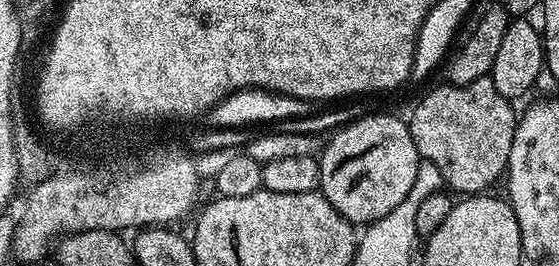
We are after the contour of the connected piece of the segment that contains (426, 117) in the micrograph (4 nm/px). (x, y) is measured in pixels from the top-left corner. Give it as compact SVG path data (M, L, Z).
M481 78L472 84L456 86L445 84L430 90L414 106L414 111L408 117L410 135L418 149L419 159L436 164L440 168L440 176L443 183L451 191L459 190L459 195L473 196L491 188L490 185L498 177L507 173L512 152L512 140L514 139L514 127L516 125L516 110L512 107L511 99L500 96L496 92L496 84L489 78Z

